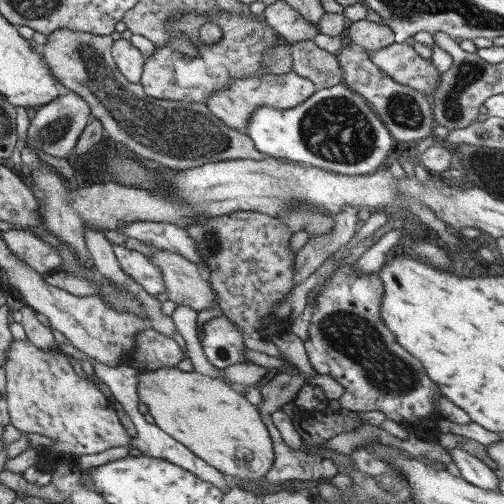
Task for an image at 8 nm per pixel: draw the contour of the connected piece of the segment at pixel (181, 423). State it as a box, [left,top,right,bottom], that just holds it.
[137,367,274,485]

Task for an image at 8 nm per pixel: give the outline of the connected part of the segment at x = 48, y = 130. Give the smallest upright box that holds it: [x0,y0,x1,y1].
[17,92,91,158]

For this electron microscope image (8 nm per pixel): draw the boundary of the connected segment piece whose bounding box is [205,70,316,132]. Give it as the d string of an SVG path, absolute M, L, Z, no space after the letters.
M292 70L283 74L265 74L259 75L259 77L239 77L237 79L229 77L227 85L223 89L213 91L205 99L205 104L208 112L221 120L228 128L244 132L250 113L257 105L279 107L280 110L286 110L287 107L295 107L301 101L309 98L315 90L316 87L310 80L295 74Z

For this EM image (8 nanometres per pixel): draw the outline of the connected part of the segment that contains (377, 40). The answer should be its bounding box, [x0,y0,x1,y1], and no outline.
[347,19,394,52]

